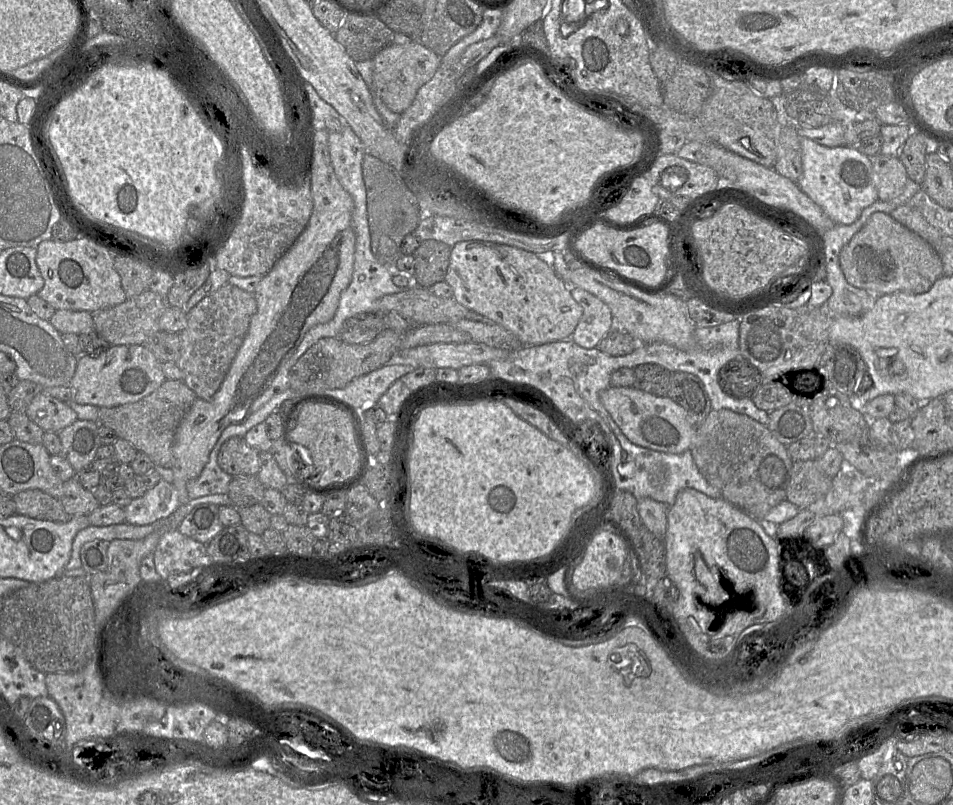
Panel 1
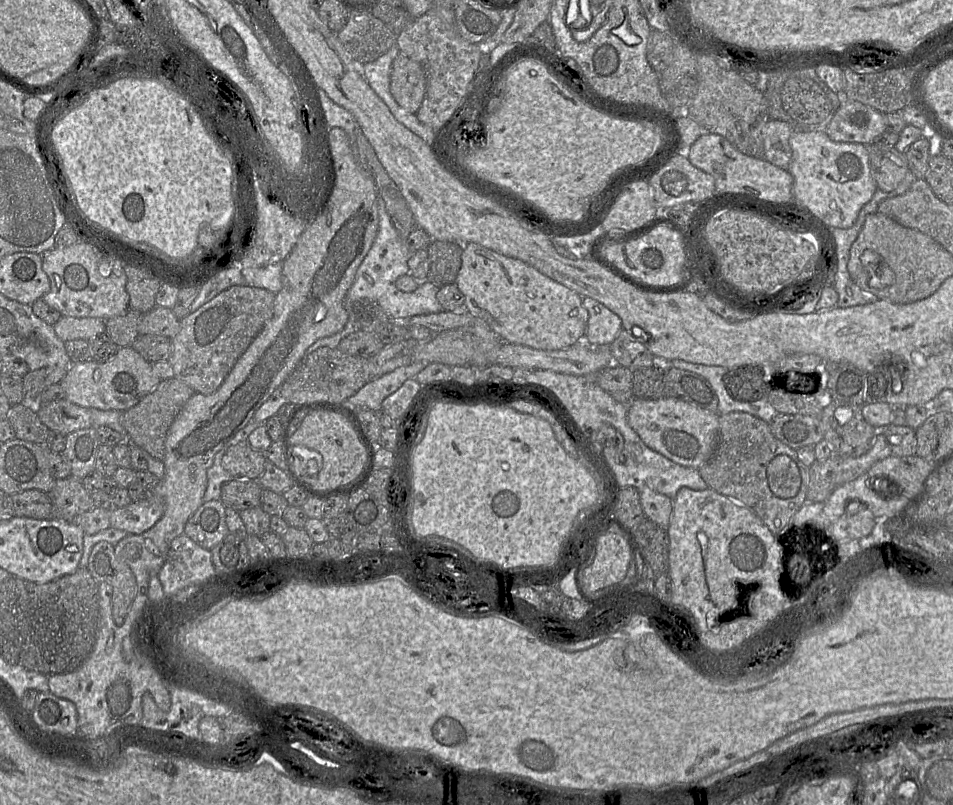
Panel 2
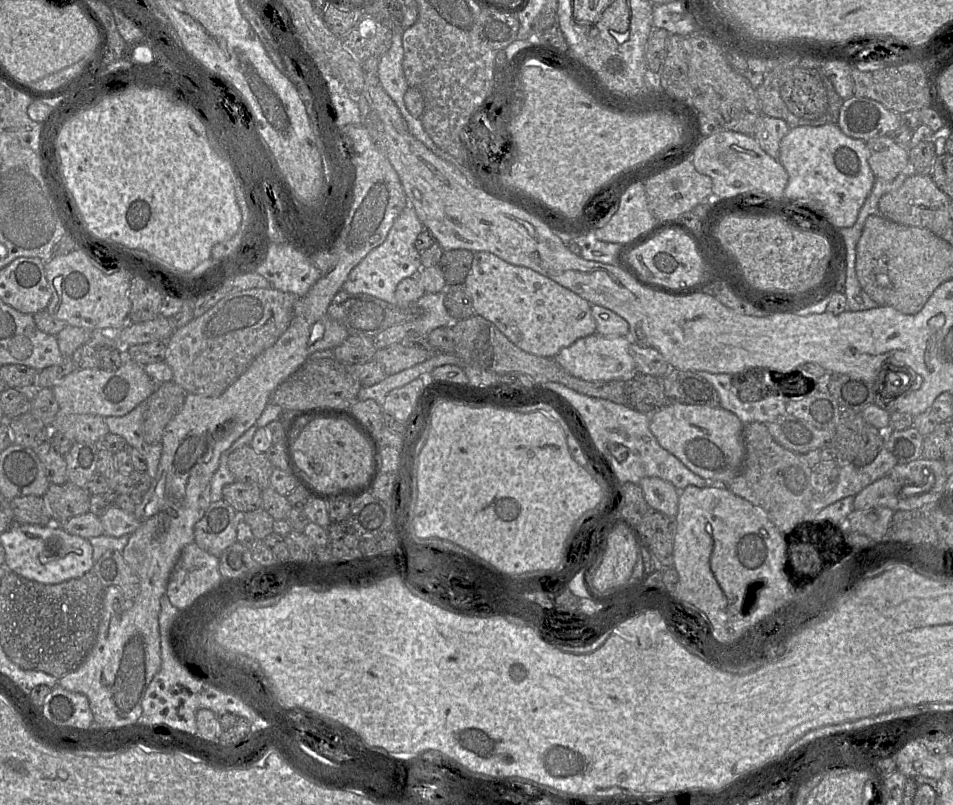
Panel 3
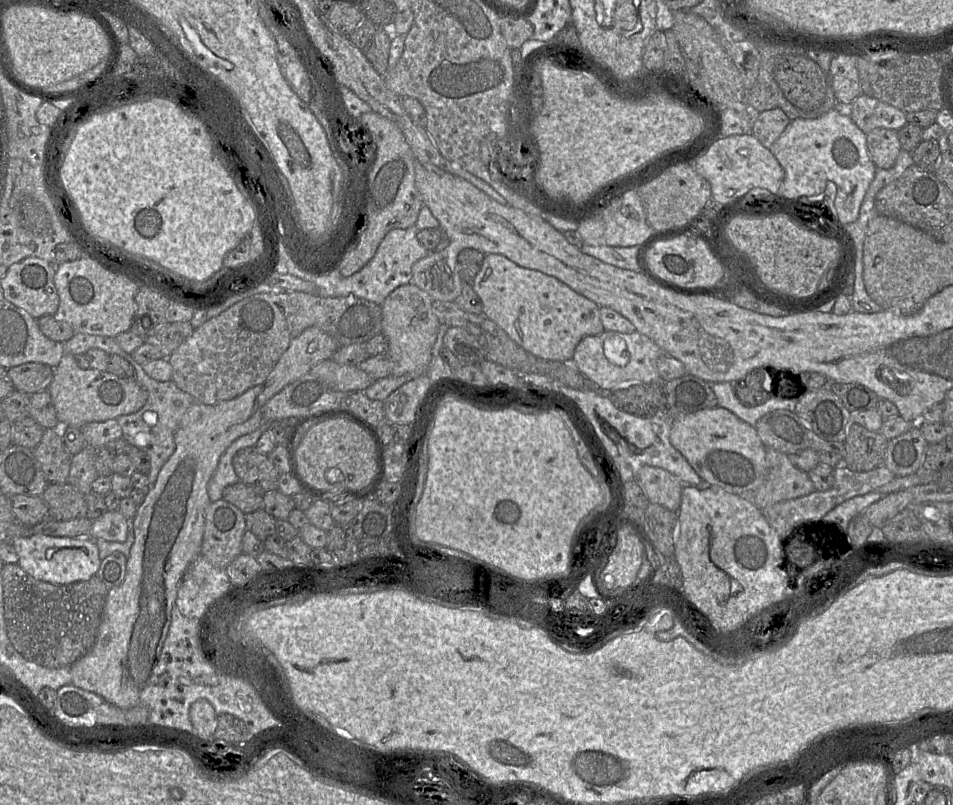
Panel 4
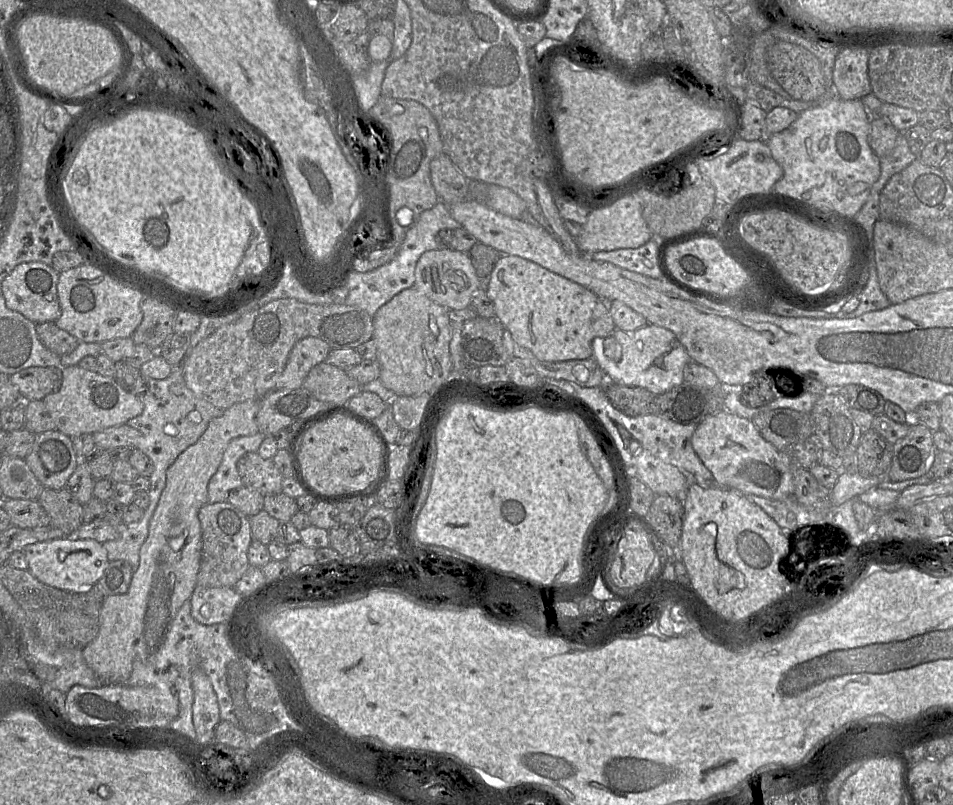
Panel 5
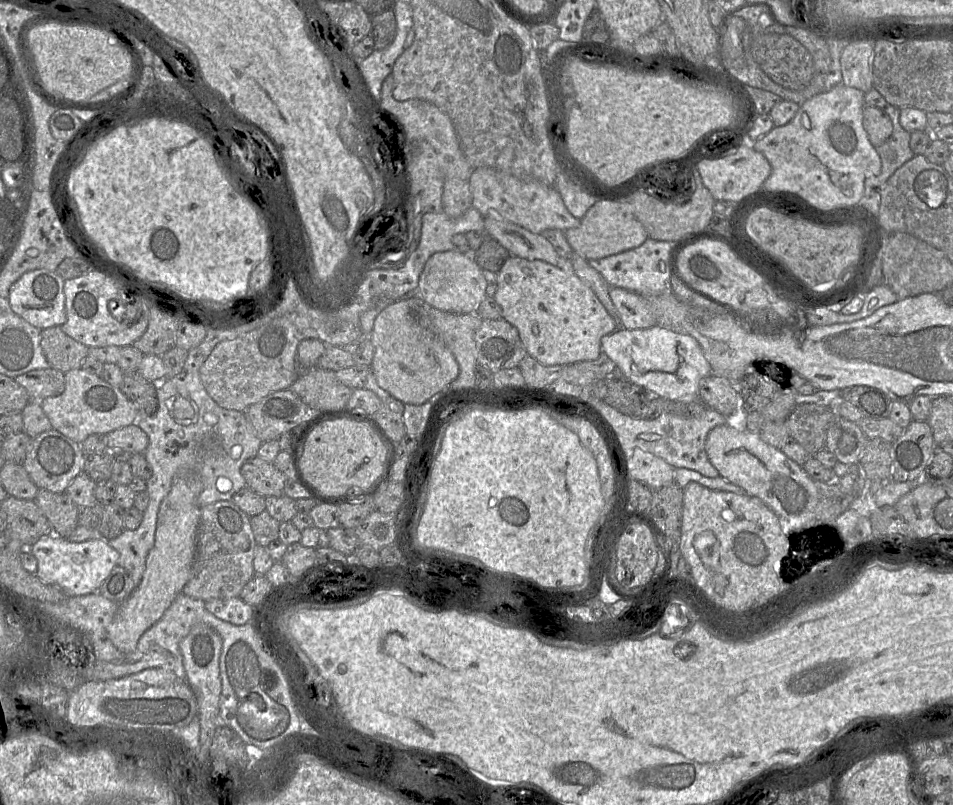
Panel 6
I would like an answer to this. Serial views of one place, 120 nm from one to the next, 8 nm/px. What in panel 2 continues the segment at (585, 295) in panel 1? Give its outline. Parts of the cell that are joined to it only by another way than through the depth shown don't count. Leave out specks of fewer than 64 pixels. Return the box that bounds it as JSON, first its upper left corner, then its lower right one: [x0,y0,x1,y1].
[582,298,622,347]

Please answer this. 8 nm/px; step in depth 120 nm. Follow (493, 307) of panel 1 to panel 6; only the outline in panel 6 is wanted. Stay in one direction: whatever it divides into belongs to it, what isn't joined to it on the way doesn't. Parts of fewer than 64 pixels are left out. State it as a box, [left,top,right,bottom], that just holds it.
[494,256,617,366]

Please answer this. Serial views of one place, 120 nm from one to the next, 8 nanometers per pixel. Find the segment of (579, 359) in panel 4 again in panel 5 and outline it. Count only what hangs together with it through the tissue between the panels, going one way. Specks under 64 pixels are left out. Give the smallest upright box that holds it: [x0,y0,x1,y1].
[591,323,691,394]

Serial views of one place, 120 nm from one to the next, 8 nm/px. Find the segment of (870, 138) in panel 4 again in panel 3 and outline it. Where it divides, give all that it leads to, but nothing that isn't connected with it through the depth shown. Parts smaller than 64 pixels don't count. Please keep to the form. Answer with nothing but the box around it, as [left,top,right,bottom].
[866,136,909,181]

